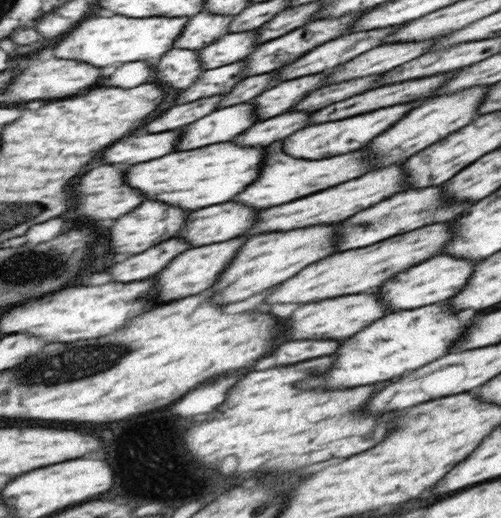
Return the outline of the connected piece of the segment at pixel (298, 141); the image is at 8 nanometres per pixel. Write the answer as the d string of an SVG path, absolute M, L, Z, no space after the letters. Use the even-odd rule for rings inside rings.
M392 105L392 107L372 111L372 113L348 117L342 121L330 121L330 123L304 127L302 131L296 131L294 135L290 135L290 139L284 139L284 151L288 155L298 155L298 159L326 159L326 157L334 157L334 155L344 155L344 153L362 149L376 135L380 135L390 125L394 125L398 119L402 119L410 109L412 109L410 105Z

